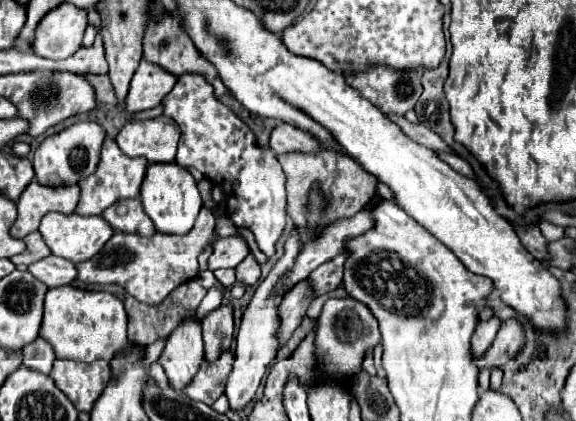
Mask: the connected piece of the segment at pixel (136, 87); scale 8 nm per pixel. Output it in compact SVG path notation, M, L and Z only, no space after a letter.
M142 60L130 82L126 110L140 112L160 106L162 98L174 88L176 80L178 78L166 72L164 68L158 68L156 64L148 64L146 60Z

